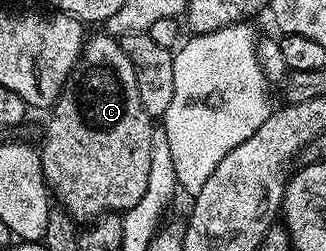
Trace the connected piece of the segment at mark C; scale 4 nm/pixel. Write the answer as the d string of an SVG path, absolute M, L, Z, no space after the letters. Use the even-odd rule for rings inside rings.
M102 33L92 38L90 35L84 41L78 64L63 85L59 99L50 107L47 143L41 146L39 155L50 193L79 224L90 223L102 214L133 208L133 204L145 196L145 188L149 188L153 120L145 112L145 104L141 104L141 96L137 92L137 72L133 72L133 64L129 64L129 56L125 56L122 41L110 33Z

